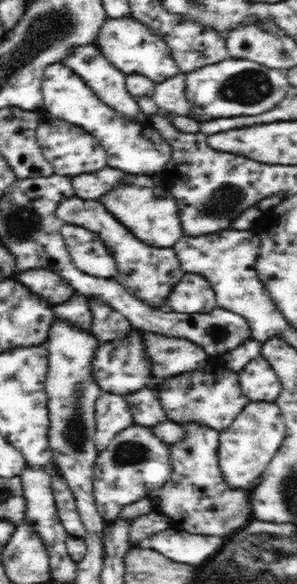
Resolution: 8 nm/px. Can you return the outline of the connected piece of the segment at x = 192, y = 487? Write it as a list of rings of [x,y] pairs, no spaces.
[[[180,423],[180,426],[186,430],[186,437],[178,443],[170,444],[170,462],[173,468],[171,479],[163,487],[151,491],[147,498],[152,501],[155,510],[169,517],[172,527],[178,521],[180,529],[194,535],[226,537],[242,527],[246,528],[248,522],[254,519],[250,489],[233,489],[223,481],[224,477],[218,464],[220,432],[199,423]]]

